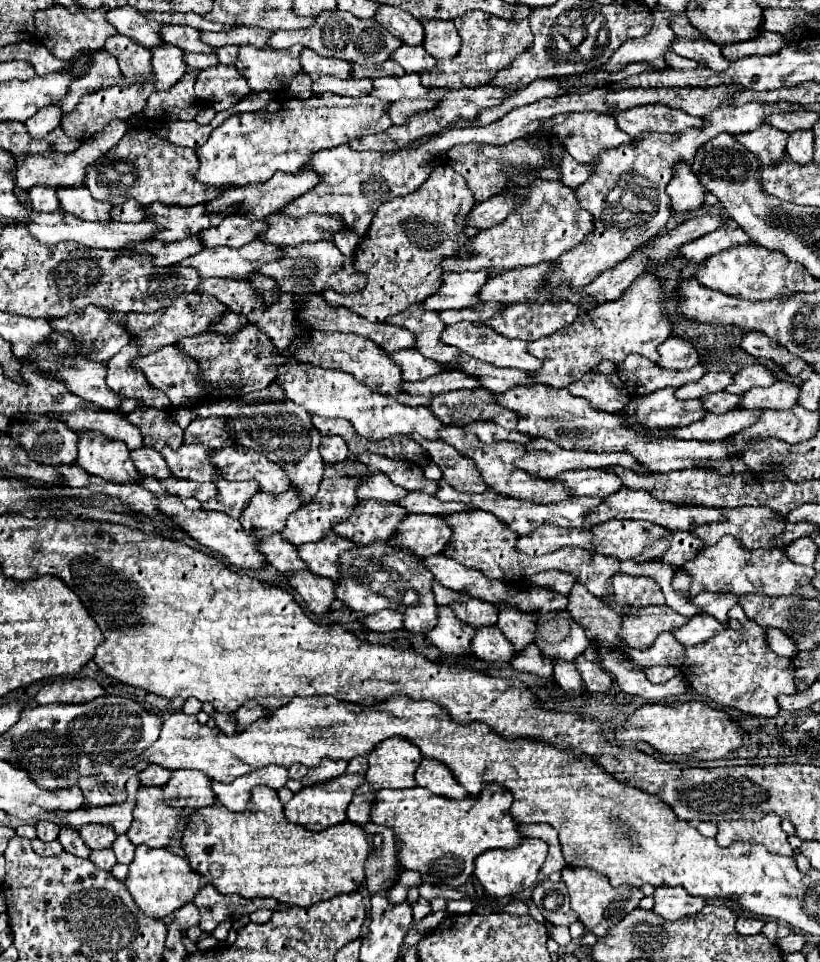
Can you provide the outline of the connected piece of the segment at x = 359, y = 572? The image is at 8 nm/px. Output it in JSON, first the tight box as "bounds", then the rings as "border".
{"bounds":[335,541,437,633],"border":[[[385,541],[361,545],[341,555],[341,581],[335,585],[337,599],[349,605],[353,611],[369,615],[383,609],[393,609],[403,615],[403,629],[411,633],[427,633],[437,625],[437,605],[433,599],[433,575],[425,569],[423,559],[393,549]]]}

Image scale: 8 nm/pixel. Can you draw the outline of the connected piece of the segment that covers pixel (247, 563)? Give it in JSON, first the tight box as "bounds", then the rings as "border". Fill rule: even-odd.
{"bounds":[139,477,267,571],"border":[[[145,477],[143,481],[139,481],[139,485],[147,487],[149,491],[153,491],[153,493],[157,495],[157,499],[159,499],[159,509],[161,509],[165,515],[173,517],[173,519],[181,525],[181,529],[183,529],[185,533],[189,533],[189,535],[191,535],[193,539],[197,539],[201,545],[209,547],[213,553],[223,555],[223,557],[225,557],[231,565],[235,565],[237,569],[253,569],[253,571],[257,571],[257,569],[265,567],[267,561],[265,561],[265,557],[263,557],[263,555],[259,553],[259,549],[257,549],[259,539],[253,537],[253,535],[249,535],[249,533],[245,533],[243,527],[241,527],[241,523],[239,523],[237,519],[227,517],[225,513],[219,513],[219,511],[205,511],[205,509],[201,509],[201,505],[199,505],[197,499],[179,499],[179,497],[167,495],[167,493],[161,489],[161,483],[159,483],[157,479],[153,479],[153,477]]]}

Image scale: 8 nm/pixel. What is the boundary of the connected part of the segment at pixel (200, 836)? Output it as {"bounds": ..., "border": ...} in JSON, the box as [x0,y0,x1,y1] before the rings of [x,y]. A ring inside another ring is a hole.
{"bounds":[181,785,381,907],"border":[[[261,785],[253,789],[249,809],[237,813],[225,807],[205,807],[197,809],[189,815],[189,823],[183,831],[181,847],[187,855],[191,869],[207,879],[219,893],[231,895],[237,893],[245,899],[257,897],[273,897],[279,903],[295,905],[295,907],[309,907],[319,901],[327,901],[341,893],[357,891],[357,885],[365,879],[365,861],[373,847],[381,845],[381,837],[375,835],[373,841],[367,837],[363,827],[355,823],[341,823],[327,831],[313,833],[299,825],[293,825],[283,815],[283,805],[277,799],[277,791]]]}

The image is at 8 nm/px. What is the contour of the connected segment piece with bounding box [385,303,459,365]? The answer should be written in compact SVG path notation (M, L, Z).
M421 303L409 305L403 313L389 317L385 323L403 327L415 335L415 347L423 357L429 357L439 363L453 363L459 357L459 351L441 341L445 325L441 323L437 311L425 311Z

